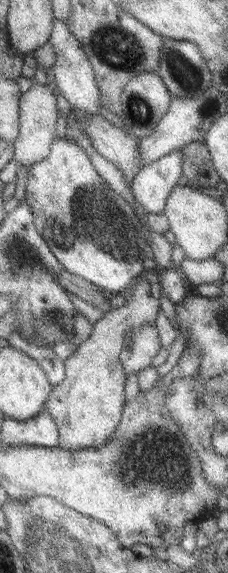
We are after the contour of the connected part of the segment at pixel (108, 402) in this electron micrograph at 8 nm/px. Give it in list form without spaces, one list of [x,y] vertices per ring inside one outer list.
[[[147,271],[129,289],[126,302],[116,309],[104,313],[91,331],[63,361],[64,376],[44,402],[43,410],[52,417],[58,433],[56,447],[66,451],[90,449],[104,445],[114,431],[125,404],[123,386],[125,374],[120,367],[118,356],[122,349],[122,337],[126,331],[142,326],[155,326],[160,302],[160,289],[157,275]]]

